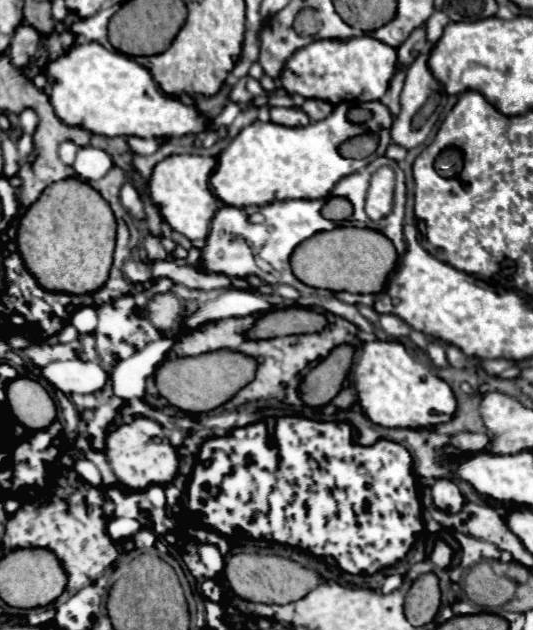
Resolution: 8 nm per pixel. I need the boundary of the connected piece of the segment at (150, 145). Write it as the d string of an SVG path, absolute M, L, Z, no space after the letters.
M129 136L127 138L129 148L135 154L153 154L159 148L159 140L157 138L139 138L139 136Z

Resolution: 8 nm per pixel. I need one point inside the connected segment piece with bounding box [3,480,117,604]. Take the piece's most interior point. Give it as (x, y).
(72, 525)

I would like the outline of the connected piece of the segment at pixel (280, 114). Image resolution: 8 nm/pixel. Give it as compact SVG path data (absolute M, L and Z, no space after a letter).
M271 108L271 122L283 126L307 126L309 116L303 110L293 108Z

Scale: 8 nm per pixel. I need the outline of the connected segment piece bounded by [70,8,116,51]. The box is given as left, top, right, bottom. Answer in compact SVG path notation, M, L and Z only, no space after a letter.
M113 8L101 10L91 18L77 20L77 22L71 24L70 32L75 36L79 36L79 38L85 38L85 40L91 40L91 42L99 42L107 50L116 51L107 40L107 22L109 22L111 16L113 16Z

